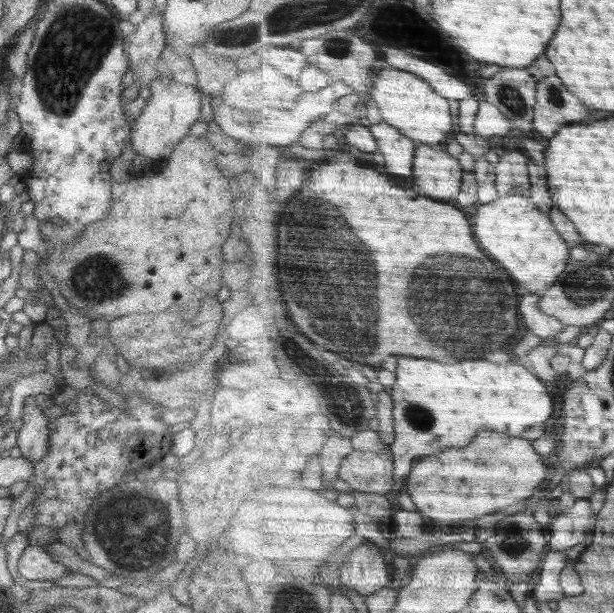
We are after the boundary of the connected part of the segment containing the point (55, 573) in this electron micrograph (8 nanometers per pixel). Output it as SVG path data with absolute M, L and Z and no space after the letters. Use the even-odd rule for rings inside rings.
M29 543L18 561L18 571L29 584L32 581L52 581L71 574L66 565L52 558L46 546Z

